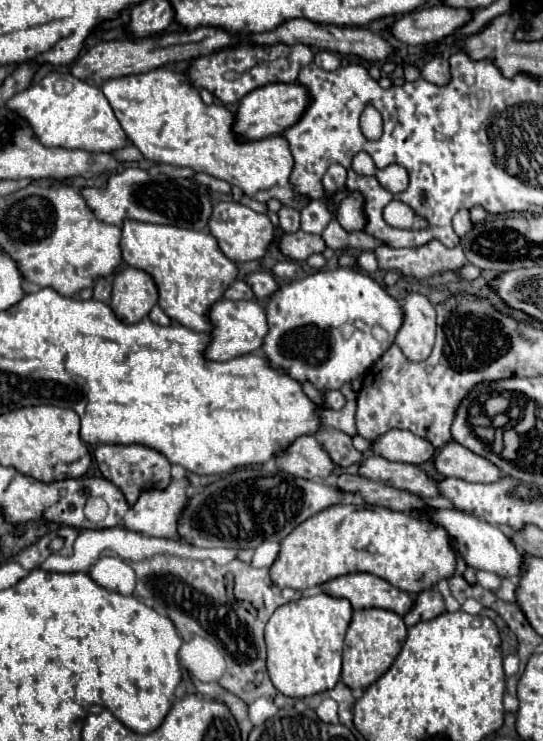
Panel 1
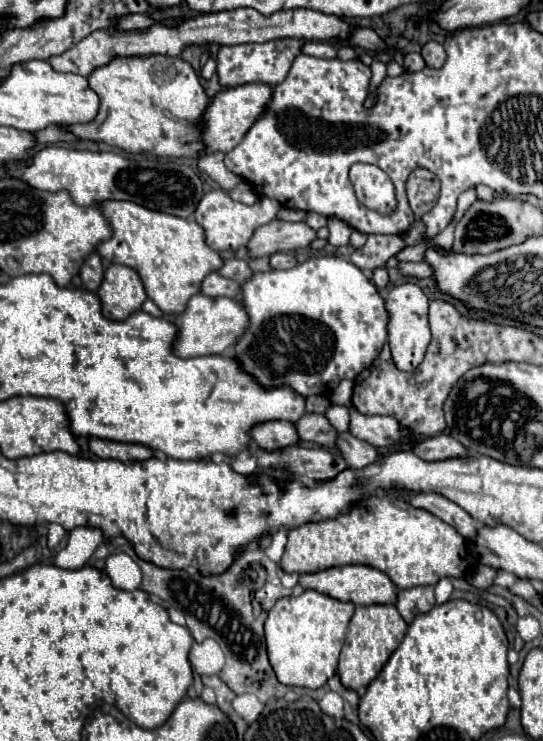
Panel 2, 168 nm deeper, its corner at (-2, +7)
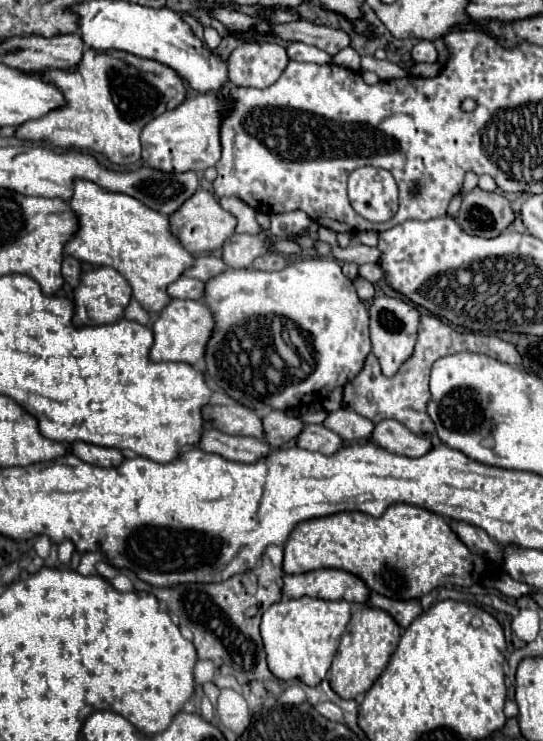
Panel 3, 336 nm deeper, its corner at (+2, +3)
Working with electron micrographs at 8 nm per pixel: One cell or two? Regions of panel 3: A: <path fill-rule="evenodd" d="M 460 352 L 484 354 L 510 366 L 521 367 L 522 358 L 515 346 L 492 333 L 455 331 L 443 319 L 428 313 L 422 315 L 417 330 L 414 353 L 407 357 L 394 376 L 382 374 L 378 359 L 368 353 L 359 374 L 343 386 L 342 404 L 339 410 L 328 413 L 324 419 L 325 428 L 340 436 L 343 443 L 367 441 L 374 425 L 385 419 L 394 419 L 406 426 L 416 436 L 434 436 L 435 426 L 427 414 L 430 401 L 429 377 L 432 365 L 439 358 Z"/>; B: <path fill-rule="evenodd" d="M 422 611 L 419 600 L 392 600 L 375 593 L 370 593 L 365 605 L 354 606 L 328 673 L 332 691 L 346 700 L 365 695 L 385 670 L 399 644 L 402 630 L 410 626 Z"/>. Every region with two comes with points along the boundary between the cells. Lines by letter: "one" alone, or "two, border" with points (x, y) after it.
A: two, border (341, 407), (343, 406), (355, 411), (375, 424)
B: two, border (365, 605), (377, 607), (385, 611), (402, 629)

